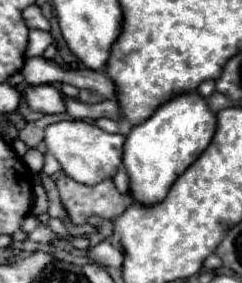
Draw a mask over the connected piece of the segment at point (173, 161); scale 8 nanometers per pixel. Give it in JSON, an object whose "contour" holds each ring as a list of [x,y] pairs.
{"contour":[[[182,93],[156,109],[144,123],[132,127],[124,143],[124,171],[130,179],[130,195],[138,205],[156,205],[170,191],[172,183],[208,147],[216,131],[216,115],[198,93]]]}

